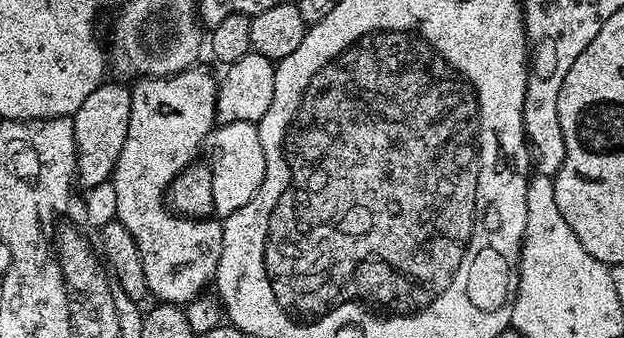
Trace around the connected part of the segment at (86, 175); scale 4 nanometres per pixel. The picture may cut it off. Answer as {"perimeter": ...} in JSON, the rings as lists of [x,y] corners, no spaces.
{"perimeter":[[[105,80],[101,82],[86,100],[82,108],[71,115],[74,124],[74,144],[78,155],[78,182],[84,186],[100,186],[111,179],[118,164],[118,155],[122,153],[122,144],[126,144],[126,132],[130,128],[130,104],[133,91],[120,82]]]}

